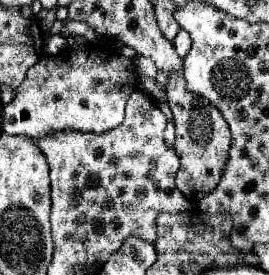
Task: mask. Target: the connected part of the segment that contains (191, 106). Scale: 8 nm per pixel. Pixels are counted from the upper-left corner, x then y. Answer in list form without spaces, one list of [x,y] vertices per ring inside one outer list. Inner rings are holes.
[[[171,73],[167,85],[167,103],[173,111],[173,121],[177,127],[175,151],[181,157],[181,167],[177,171],[177,189],[193,203],[199,203],[207,193],[219,183],[223,169],[227,165],[231,133],[221,111],[215,109],[205,97],[191,95],[185,87],[183,73]]]

